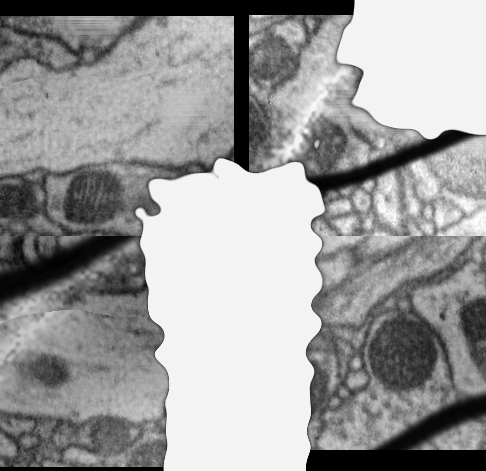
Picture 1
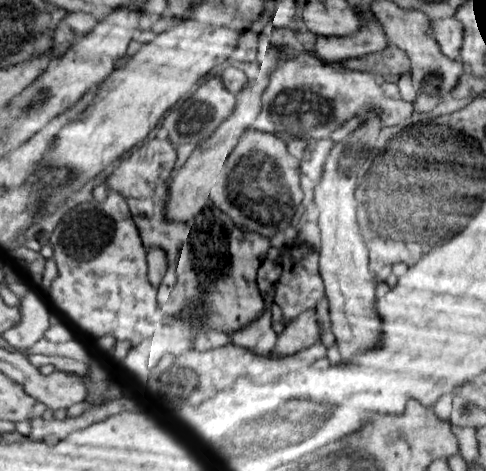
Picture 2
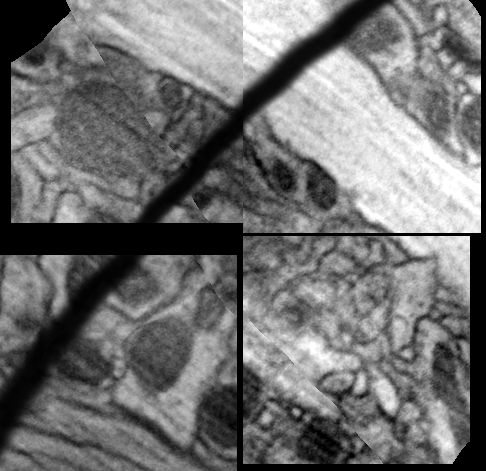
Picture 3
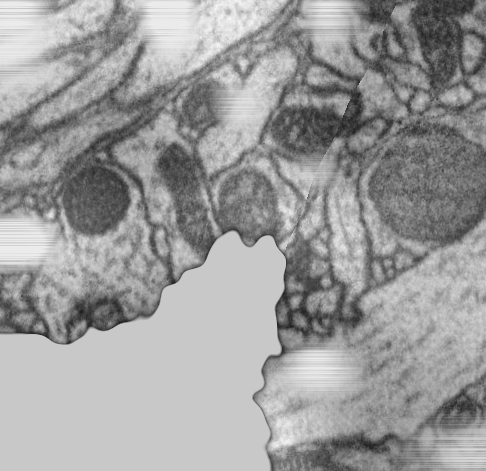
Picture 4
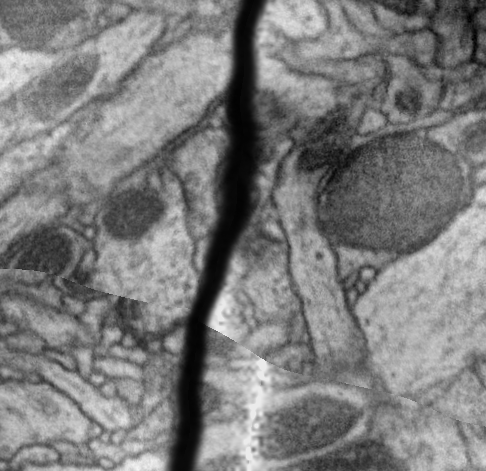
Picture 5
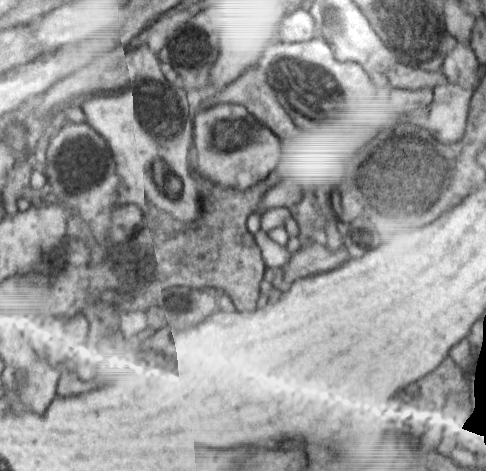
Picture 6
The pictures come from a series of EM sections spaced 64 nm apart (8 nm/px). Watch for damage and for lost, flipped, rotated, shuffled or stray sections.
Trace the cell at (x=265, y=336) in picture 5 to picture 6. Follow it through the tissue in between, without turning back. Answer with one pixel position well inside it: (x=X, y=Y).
(x=313, y=259)

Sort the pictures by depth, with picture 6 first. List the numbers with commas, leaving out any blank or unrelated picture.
6, 3, 1, 4, 2, 5

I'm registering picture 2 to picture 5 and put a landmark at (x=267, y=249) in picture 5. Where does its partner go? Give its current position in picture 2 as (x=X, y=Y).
(x=299, y=251)

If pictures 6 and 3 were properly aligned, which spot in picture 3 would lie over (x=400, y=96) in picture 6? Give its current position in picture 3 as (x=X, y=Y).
(x=46, y=171)

